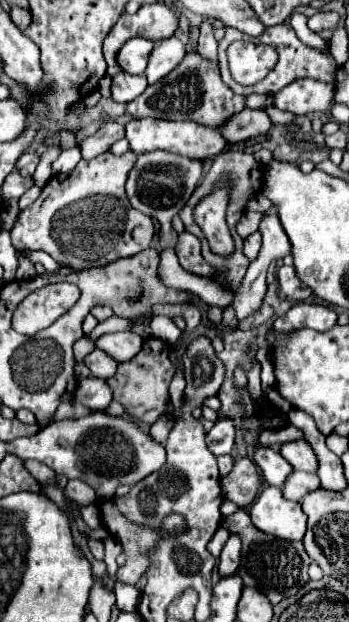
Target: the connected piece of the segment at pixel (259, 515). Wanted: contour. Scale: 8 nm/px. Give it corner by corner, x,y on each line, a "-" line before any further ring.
265,487
249,509
251,523
273,537
285,541
301,541
305,535
307,515
297,501
287,501
279,487

